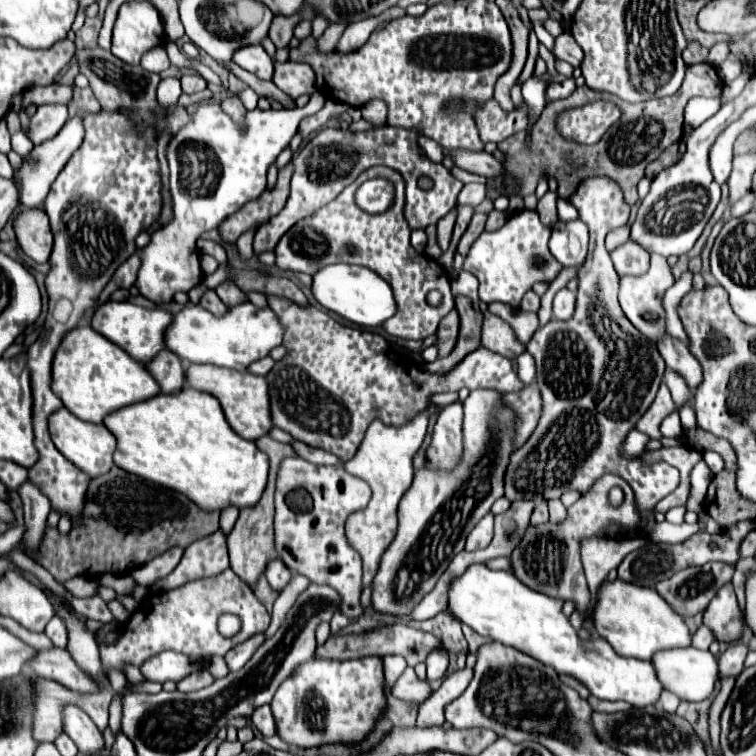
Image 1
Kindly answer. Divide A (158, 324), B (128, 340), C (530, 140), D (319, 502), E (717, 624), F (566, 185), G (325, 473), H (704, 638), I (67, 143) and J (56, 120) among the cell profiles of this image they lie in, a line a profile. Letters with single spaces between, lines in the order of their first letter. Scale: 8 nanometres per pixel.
A B
C F
D G
E
H
I
J

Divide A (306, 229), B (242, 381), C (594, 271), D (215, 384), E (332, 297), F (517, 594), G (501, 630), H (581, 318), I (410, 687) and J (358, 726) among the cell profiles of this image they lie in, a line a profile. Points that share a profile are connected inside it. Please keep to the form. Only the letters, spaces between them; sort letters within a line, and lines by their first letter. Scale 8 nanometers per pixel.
A
B D
C H
E
F G
I
J

